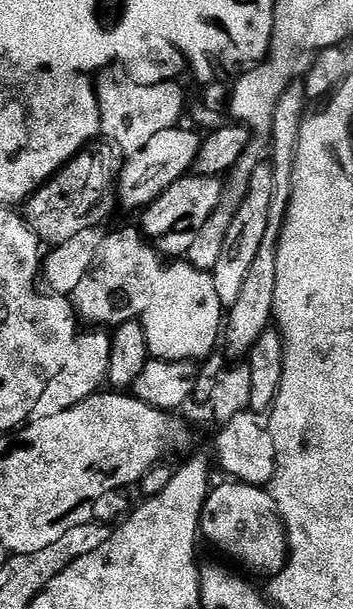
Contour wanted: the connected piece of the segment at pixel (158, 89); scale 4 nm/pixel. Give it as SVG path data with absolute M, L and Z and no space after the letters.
M100 76L101 79L98 78L95 83L97 106L100 107L100 134L122 154L130 157L138 153L159 132L174 129L180 124L179 119L182 113L184 116L186 103L178 82L141 86L119 77L105 76Z

